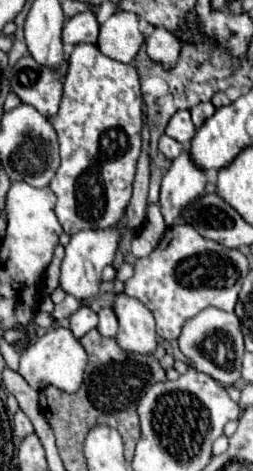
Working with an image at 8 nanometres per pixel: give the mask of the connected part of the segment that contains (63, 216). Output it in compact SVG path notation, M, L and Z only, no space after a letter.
M80 43L72 49L68 57L68 69L64 79L64 93L60 109L54 117L48 117L58 133L60 143L60 167L50 183L56 193L56 215L64 227L64 233L72 235L82 229L106 229L116 227L126 211L132 195L132 181L136 171L136 161L140 155L140 131L142 131L142 93L138 83L138 73L134 65L114 61L98 49L98 45Z

